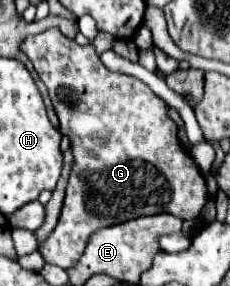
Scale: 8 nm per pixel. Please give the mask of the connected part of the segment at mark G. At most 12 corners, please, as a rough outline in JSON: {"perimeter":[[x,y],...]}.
{"perimeter":[[59,29],[27,37],[69,137],[59,223],[73,267],[97,229],[199,217],[205,177],[167,103]]}

